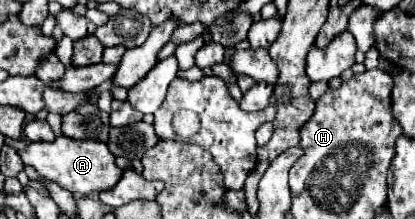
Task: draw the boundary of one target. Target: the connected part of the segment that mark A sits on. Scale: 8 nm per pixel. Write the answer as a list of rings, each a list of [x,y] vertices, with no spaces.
[[[57,136],[53,142],[31,142],[21,150],[21,158],[27,166],[33,166],[41,176],[61,184],[61,188],[71,194],[91,194],[113,188],[123,170],[115,166],[115,156],[103,142],[95,140],[73,140],[67,136]]]

